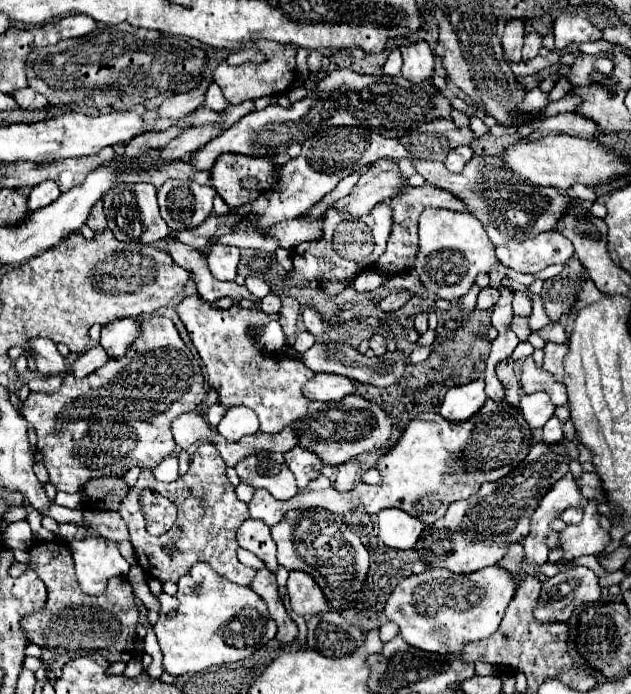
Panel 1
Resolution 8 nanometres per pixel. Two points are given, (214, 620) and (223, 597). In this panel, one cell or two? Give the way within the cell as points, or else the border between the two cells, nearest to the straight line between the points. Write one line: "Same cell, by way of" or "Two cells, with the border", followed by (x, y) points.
Same cell, by way of (216, 609)

